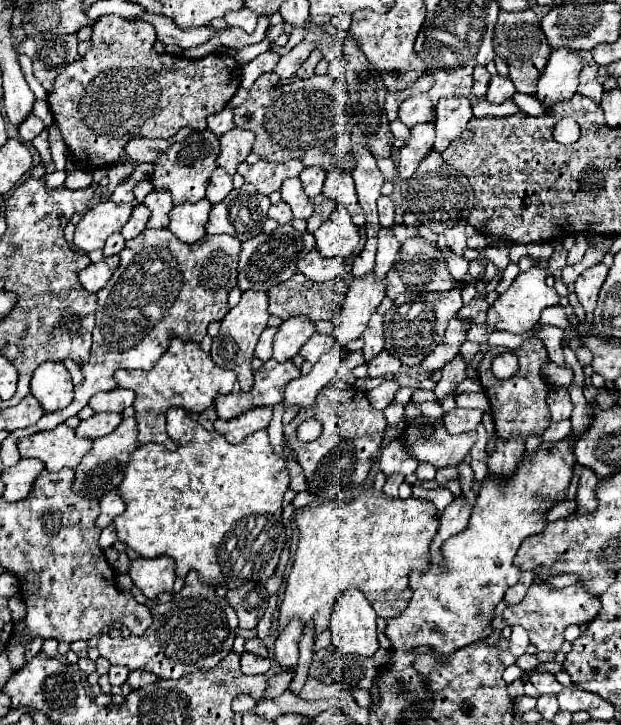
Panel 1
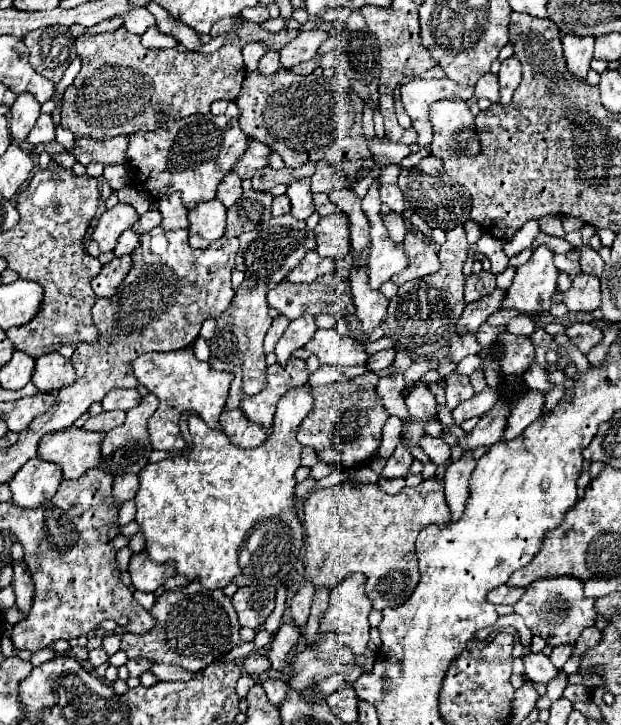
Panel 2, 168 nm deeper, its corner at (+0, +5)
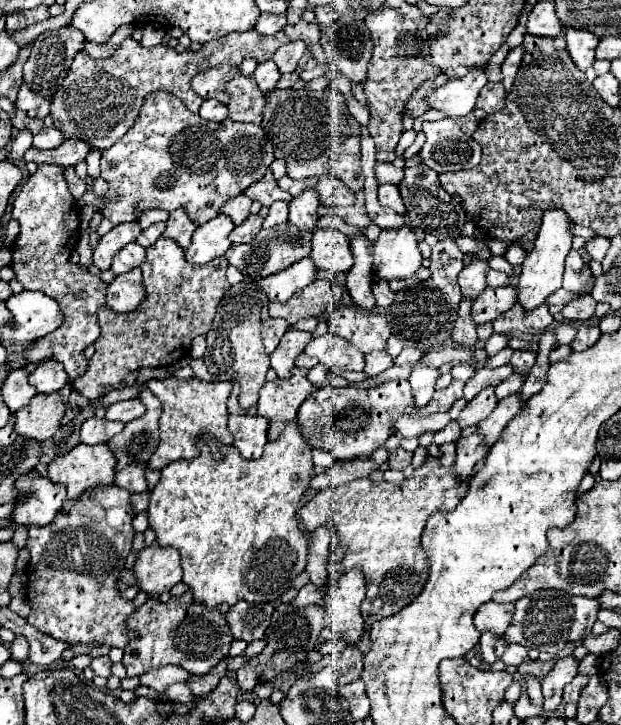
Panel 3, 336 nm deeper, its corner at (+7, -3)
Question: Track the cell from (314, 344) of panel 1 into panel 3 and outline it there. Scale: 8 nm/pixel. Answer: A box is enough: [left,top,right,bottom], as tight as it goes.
[305,332,365,372]

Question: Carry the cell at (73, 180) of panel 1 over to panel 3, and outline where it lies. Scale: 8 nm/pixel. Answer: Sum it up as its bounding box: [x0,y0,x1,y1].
[85,148,101,178]

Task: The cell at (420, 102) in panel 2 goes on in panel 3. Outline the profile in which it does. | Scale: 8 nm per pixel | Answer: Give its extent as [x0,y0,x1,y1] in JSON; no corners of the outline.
[427,64,487,116]

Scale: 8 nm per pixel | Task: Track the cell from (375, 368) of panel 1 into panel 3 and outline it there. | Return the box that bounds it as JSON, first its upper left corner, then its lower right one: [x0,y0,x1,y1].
[365,352,393,376]

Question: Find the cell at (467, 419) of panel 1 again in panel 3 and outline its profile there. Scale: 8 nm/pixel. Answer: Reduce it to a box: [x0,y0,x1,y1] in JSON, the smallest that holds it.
[457,386,497,428]

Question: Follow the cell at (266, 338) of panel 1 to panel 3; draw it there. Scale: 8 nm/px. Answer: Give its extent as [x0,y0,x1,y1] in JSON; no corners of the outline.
[261,318,289,354]

